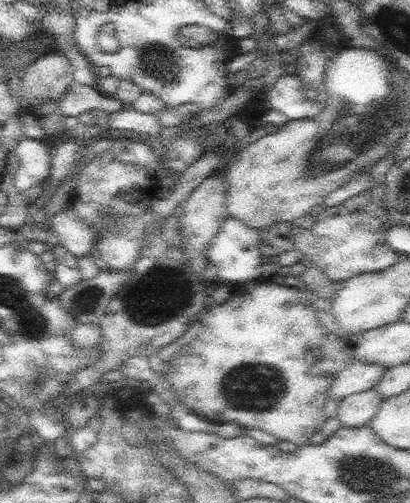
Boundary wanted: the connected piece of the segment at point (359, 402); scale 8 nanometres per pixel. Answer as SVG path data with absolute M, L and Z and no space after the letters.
M369 389L363 393L353 393L339 403L339 407L335 411L335 419L339 421L341 427L349 427L349 429L363 427L373 419L381 401L383 399L375 389Z

